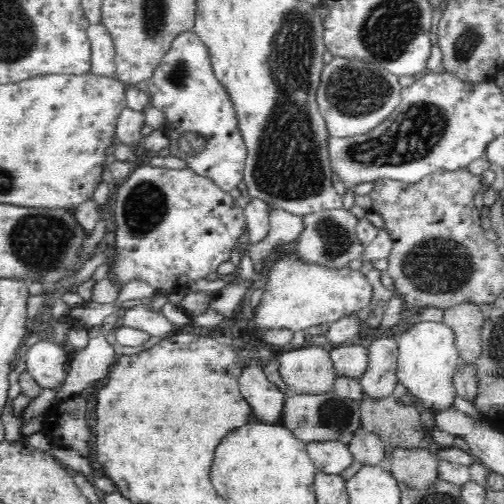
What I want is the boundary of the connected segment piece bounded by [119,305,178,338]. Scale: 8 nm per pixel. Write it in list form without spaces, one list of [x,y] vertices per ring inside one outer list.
[[[143,305],[131,308],[128,312],[121,311],[119,324],[144,330],[150,333],[150,336],[162,336],[162,338],[178,330],[161,310],[152,310],[151,307]]]

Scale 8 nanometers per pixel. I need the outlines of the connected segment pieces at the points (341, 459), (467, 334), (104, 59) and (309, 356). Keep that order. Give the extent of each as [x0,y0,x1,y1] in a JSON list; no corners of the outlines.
[[305,439,353,474],[443,303,484,362],[86,21,115,77],[275,344,337,393]]

